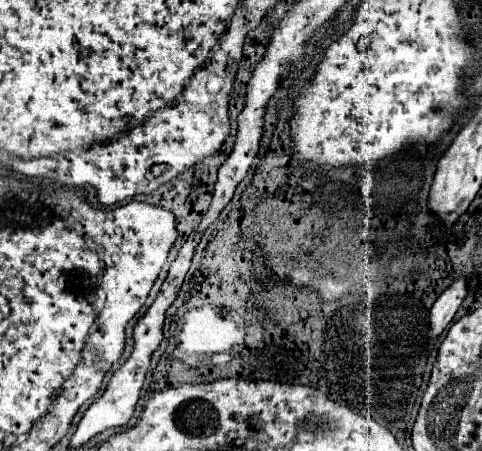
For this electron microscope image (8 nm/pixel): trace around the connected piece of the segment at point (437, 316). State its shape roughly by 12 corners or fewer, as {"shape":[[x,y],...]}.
{"shape":[[456,279],[432,305],[428,339],[436,339],[466,297],[466,279]]}

